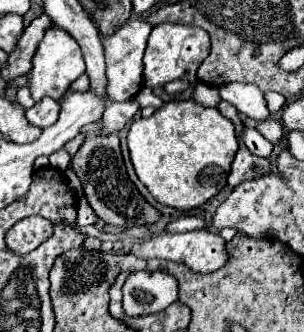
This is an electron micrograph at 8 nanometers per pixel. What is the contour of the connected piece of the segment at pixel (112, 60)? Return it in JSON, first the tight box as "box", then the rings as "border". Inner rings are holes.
{"box":[103,19,151,101],"border":[[[131,19],[121,29],[117,29],[111,37],[103,39],[105,45],[105,61],[107,61],[107,93],[113,101],[127,101],[131,99],[143,85],[143,53],[145,43],[151,33],[151,25],[143,19]]]}

